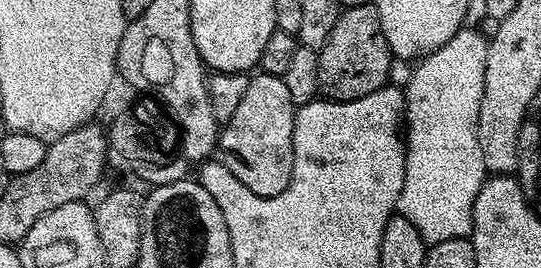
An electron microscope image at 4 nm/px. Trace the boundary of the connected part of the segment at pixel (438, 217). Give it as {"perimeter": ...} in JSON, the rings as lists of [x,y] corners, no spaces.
{"perimeter":[[[465,27],[458,30],[445,45],[438,47],[438,51],[423,58],[413,73],[413,66],[399,59],[393,60],[388,72],[388,80],[393,86],[404,85],[409,80],[408,90],[404,93],[404,113],[402,109],[402,121],[406,126],[406,179],[402,183],[398,213],[418,227],[418,235],[428,245],[468,237],[472,231],[474,199],[478,199],[478,191],[486,179],[482,143],[478,143],[478,115],[484,94],[488,43],[487,36],[483,37],[478,30]]]}

